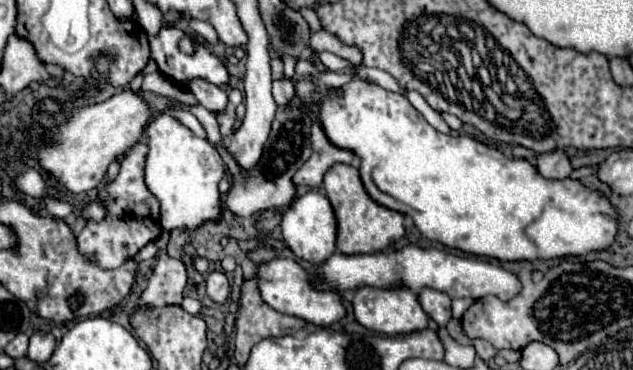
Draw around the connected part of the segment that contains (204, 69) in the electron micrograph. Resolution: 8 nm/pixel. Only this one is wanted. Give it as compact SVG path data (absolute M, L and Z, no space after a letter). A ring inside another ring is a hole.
M164 25L160 29L160 33L150 35L150 47L152 47L152 59L158 63L160 73L170 77L170 79L176 79L176 81L184 83L184 81L190 81L194 77L202 77L202 79L206 79L206 81L210 81L214 85L226 85L230 81L230 73L228 73L226 65L204 43L200 43L196 37L186 35L182 29L174 27L174 25ZM184 37L188 37L192 41L192 45L194 45L192 55L186 55L186 53L180 51L180 41Z

